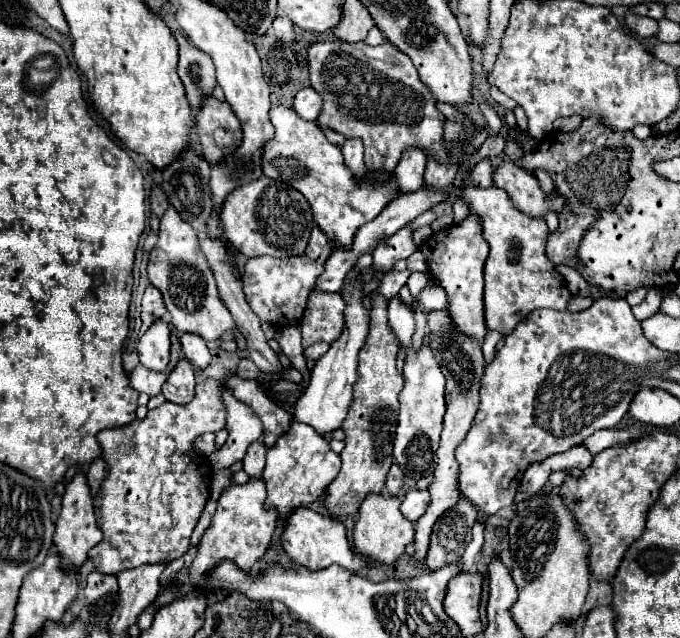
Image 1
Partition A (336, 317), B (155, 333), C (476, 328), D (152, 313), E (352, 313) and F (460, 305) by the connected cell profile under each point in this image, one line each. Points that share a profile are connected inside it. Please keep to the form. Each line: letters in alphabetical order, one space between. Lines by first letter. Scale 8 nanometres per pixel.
A
B
C F
D
E

